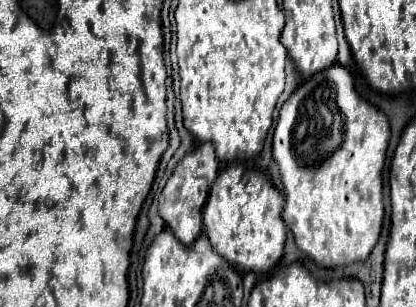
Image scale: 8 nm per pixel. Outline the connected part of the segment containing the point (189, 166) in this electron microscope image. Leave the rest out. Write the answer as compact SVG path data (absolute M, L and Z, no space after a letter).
M201 144L193 148L175 168L173 176L167 180L161 196L159 196L159 216L165 220L167 228L177 236L181 244L193 244L203 230L203 204L207 200L209 188L215 182L219 172L217 158L213 156L213 148L209 144Z

